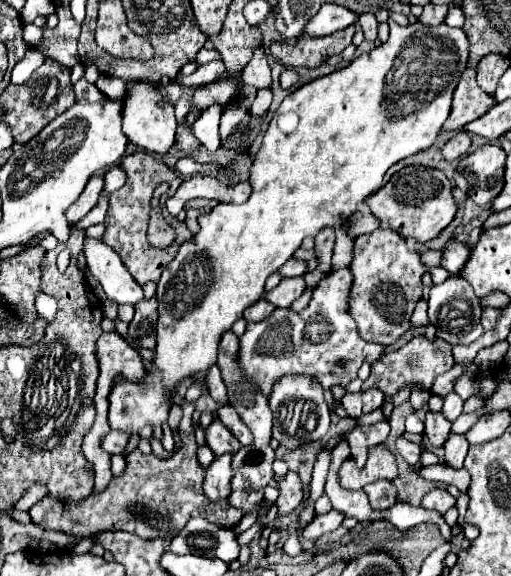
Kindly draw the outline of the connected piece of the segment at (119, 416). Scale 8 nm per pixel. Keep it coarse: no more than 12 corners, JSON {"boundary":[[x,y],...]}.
{"boundary":[[462,28],[390,38],[284,98],[250,198],[198,218],[158,282],[150,424],[306,236],[336,234],[392,164],[434,144]]}

